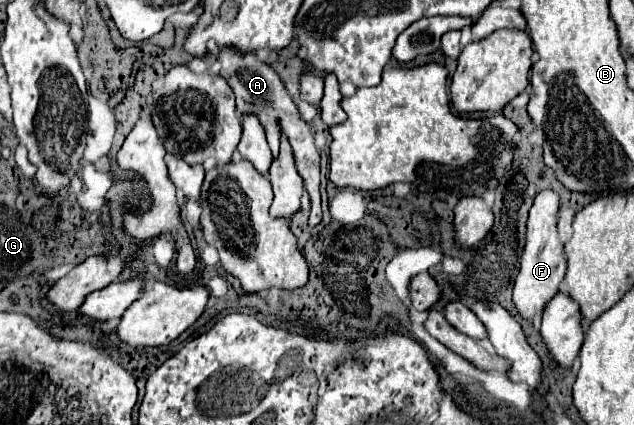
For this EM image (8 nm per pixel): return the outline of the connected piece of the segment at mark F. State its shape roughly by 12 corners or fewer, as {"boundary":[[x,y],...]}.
{"boundary":[[542,190],[528,214],[512,300],[532,322],[566,272],[556,230],[558,194]]}

